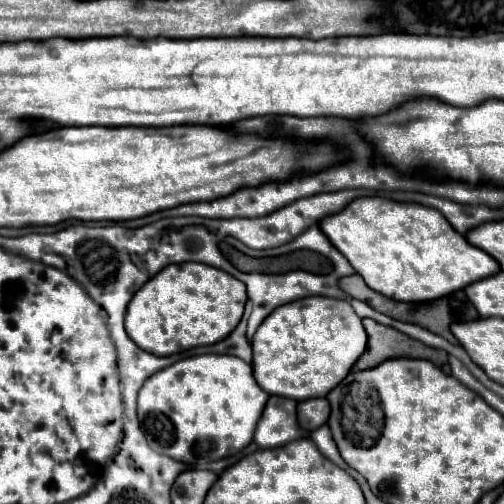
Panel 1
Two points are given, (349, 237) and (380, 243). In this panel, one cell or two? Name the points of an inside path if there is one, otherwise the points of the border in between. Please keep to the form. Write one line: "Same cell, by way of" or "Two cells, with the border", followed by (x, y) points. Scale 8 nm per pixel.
Same cell, by way of (365, 249)

